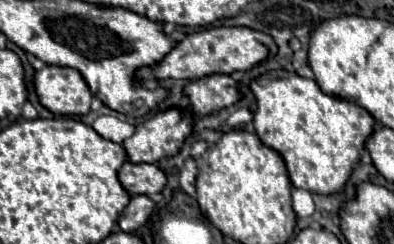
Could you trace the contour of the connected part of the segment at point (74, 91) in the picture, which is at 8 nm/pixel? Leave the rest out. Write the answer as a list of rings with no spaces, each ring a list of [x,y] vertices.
[[[47,65],[35,73],[39,103],[53,115],[87,115],[91,93],[79,71]]]

